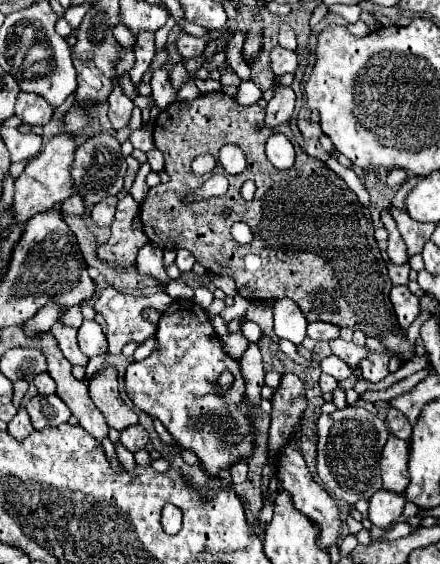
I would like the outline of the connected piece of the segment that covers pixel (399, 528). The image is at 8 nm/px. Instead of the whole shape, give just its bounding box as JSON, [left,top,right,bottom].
[384,523,416,541]

